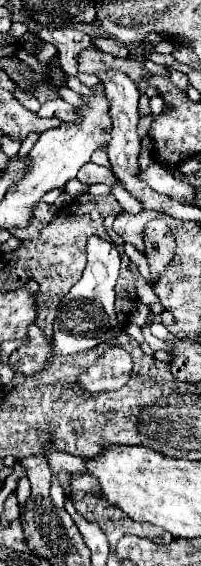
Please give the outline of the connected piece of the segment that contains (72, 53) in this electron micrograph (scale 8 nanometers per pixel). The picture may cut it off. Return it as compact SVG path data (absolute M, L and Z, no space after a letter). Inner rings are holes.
M44 26L38 32L40 40L50 42L56 46L58 50L58 58L60 58L60 66L68 76L78 76L78 56L82 50L86 48L96 48L96 44L92 42L92 36L68 26Z

